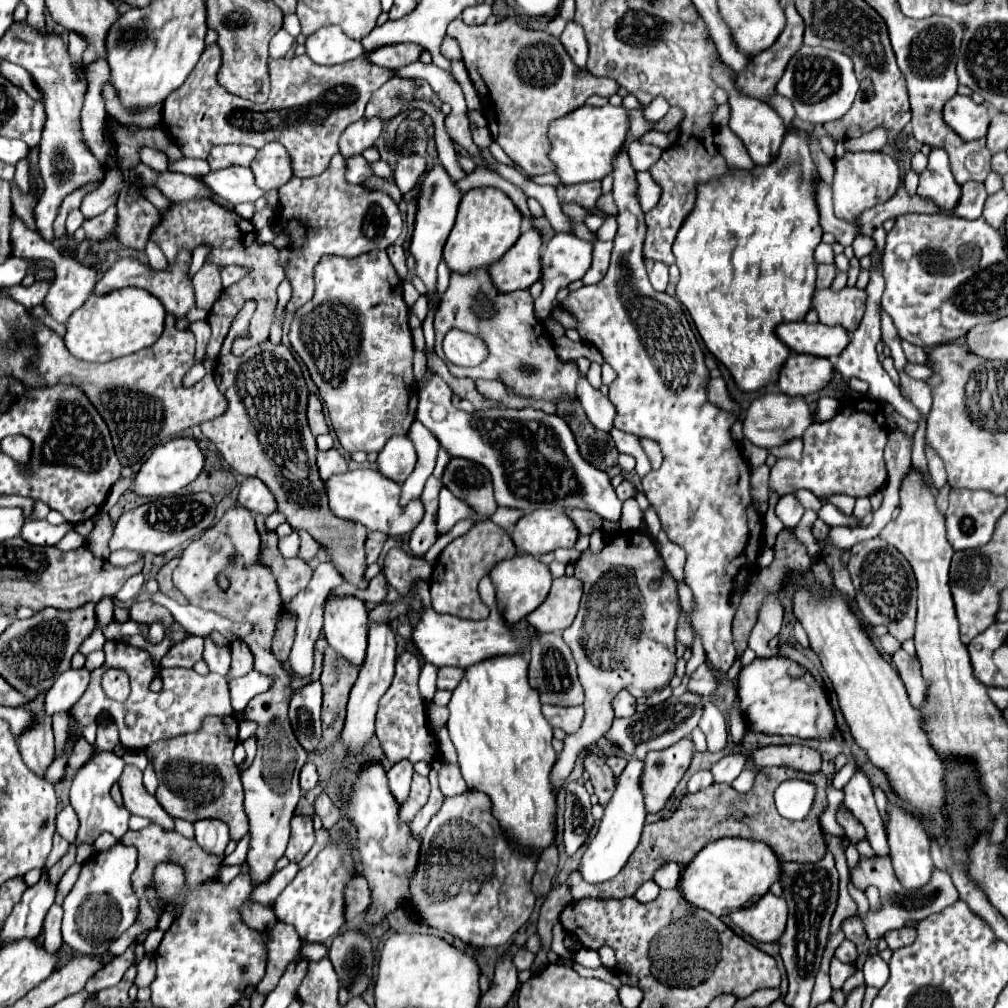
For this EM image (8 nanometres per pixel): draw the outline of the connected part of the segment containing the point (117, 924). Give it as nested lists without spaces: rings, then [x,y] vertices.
[[[116,844],[108,852],[92,854],[80,870],[80,876],[64,900],[62,938],[72,950],[88,956],[102,956],[108,946],[124,932],[138,914],[136,894],[130,884],[130,874],[136,868],[136,848]]]

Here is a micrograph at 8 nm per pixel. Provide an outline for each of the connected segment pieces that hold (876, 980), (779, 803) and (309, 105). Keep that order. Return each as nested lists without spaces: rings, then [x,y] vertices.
[[[878,954],[876,956],[870,956],[866,962],[864,962],[864,980],[868,986],[874,986],[874,988],[882,988],[888,978],[890,978],[890,970],[888,970],[888,962],[884,962]]]
[[[788,780],[776,788],[776,808],[788,820],[802,820],[814,802],[814,786],[804,780]]]
[[[214,44],[204,50],[188,80],[164,100],[164,124],[176,146],[188,158],[208,158],[210,148],[216,144],[248,144],[262,148],[268,142],[280,142],[290,154],[294,176],[310,178],[314,174],[322,174],[328,168],[330,158],[338,152],[340,134],[352,122],[364,116],[364,108],[372,92],[388,82],[388,78],[404,76],[424,78],[434,88],[438,98],[452,106],[452,112],[446,118],[448,134],[462,148],[466,148],[470,156],[480,160],[480,148],[472,142],[470,136],[470,120],[462,88],[452,80],[448,72],[436,64],[414,62],[412,66],[404,66],[400,70],[388,70],[370,64],[364,54],[336,66],[320,66],[312,62],[308,54],[294,58],[270,58],[270,96],[262,104],[228,94],[228,90],[216,82],[218,68],[220,48]]]

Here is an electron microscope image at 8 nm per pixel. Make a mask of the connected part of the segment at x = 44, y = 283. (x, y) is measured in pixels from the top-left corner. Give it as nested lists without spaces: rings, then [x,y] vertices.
[[[44,278],[44,280],[36,280],[30,288],[24,288],[24,286],[10,286],[10,288],[4,288],[12,300],[20,302],[22,306],[40,306],[48,288],[52,284],[52,278]]]

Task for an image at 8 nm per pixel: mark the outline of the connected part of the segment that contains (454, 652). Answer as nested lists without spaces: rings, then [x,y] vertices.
[[[484,576],[478,585],[478,592],[482,601],[490,608],[490,616],[486,620],[462,620],[458,616],[452,614],[438,614],[432,608],[430,602],[430,585],[429,581],[418,578],[417,592],[424,604],[424,612],[420,614],[420,620],[416,622],[416,626],[412,628],[412,642],[416,646],[416,650],[422,654],[422,658],[430,664],[436,664],[438,668],[442,666],[458,666],[458,668],[466,668],[470,664],[482,662],[484,658],[492,658],[498,654],[512,654],[518,650],[524,650],[524,646],[530,642],[530,638],[536,638],[538,632],[528,632],[526,622],[518,622],[512,626],[512,630],[508,630],[508,626],[504,624],[502,616],[498,614],[497,606],[492,603],[492,597],[496,597],[495,588],[489,578]]]

